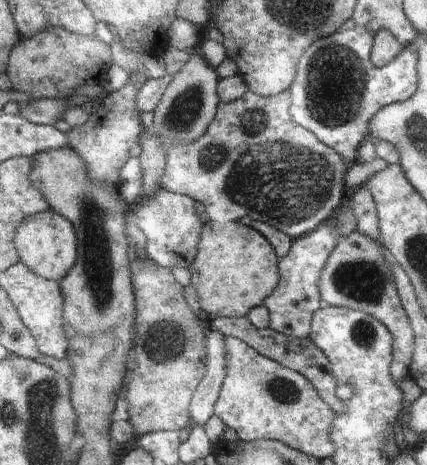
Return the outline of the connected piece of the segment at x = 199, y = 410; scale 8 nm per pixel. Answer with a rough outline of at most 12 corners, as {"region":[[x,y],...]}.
{"region":[[208,333],[207,375],[192,399],[194,424],[206,425],[226,377],[222,333]]}

